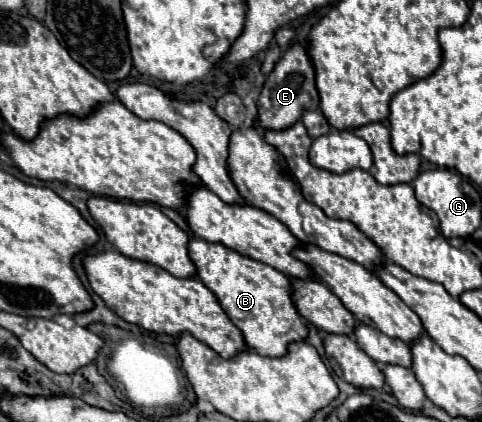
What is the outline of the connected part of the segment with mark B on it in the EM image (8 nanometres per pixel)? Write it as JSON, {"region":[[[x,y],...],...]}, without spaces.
{"region":[[[202,238],[190,240],[188,256],[196,266],[196,276],[208,290],[214,292],[232,324],[242,332],[248,348],[260,356],[284,356],[290,342],[306,338],[306,322],[296,312],[292,302],[292,286],[288,276],[264,262],[238,254],[224,244],[206,242]]]}

